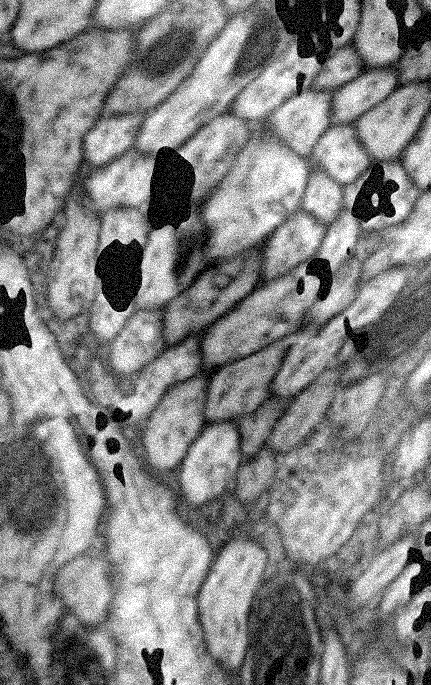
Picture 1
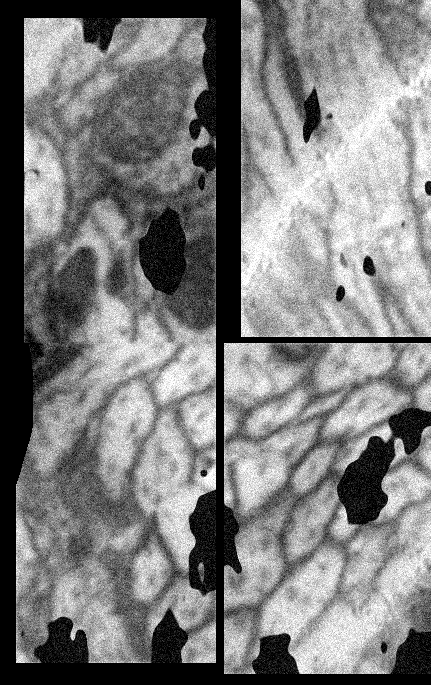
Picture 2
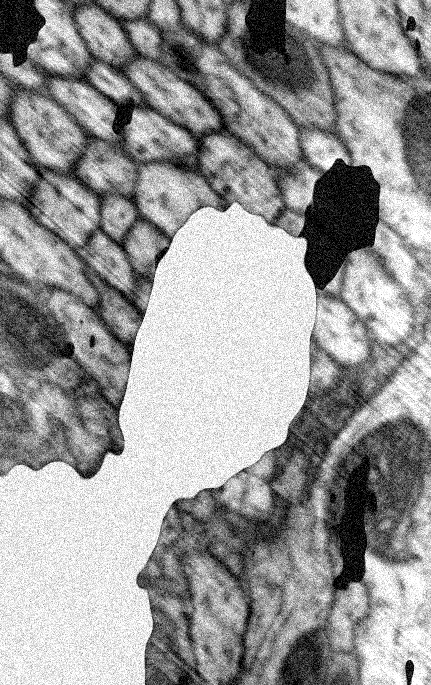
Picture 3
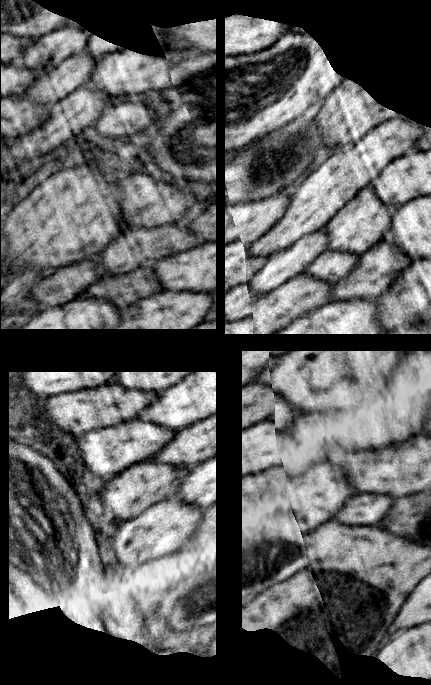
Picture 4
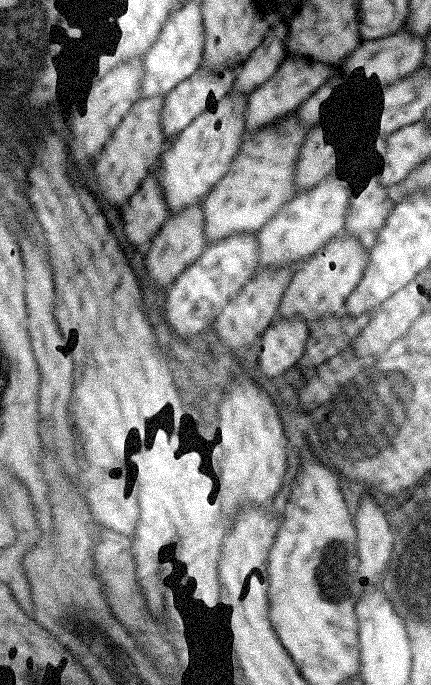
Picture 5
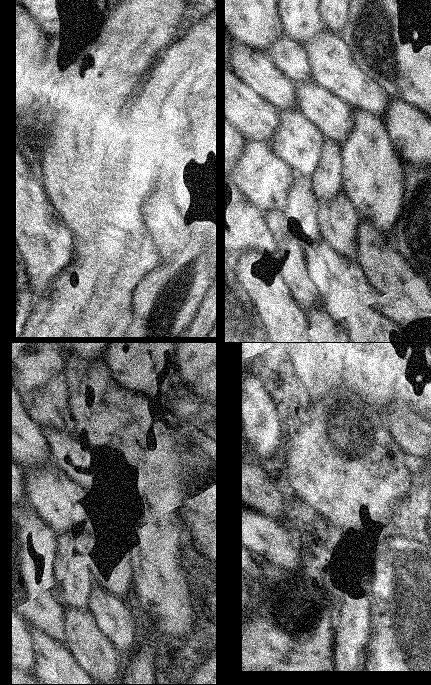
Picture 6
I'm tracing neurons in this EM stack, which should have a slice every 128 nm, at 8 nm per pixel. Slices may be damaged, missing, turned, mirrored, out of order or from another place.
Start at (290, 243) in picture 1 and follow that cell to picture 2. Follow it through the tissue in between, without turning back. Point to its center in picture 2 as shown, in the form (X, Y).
(305, 528)

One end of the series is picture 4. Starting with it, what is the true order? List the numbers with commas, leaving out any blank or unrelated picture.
4, 3, 1, 6, 2, 5

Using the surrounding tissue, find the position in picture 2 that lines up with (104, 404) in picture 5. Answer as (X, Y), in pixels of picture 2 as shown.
(320, 49)

